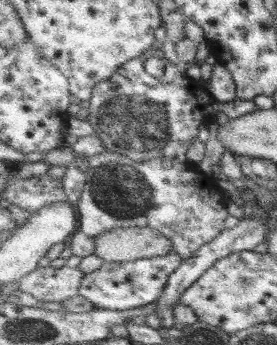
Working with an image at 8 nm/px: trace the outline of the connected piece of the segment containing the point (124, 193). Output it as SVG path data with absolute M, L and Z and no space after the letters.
M109 150L100 155L89 157L88 163L88 169L84 171L86 180L85 187L78 202L77 211L79 213L79 230L93 240L95 237L98 237L105 231L110 231L111 229L134 226L151 227L152 229L158 230L163 236L169 237L170 241L173 241L175 251L182 256L183 260L186 260L189 257L194 256L198 249L204 244L210 243L213 239L220 236L221 232L226 229L224 228L226 227L226 219L228 219L230 215L228 214L228 209L226 209L227 200L225 197L225 191L217 186L218 179L216 179L214 174L200 171L198 165L180 162L180 159L172 159L170 157L160 157L150 161L134 161L125 155Z

